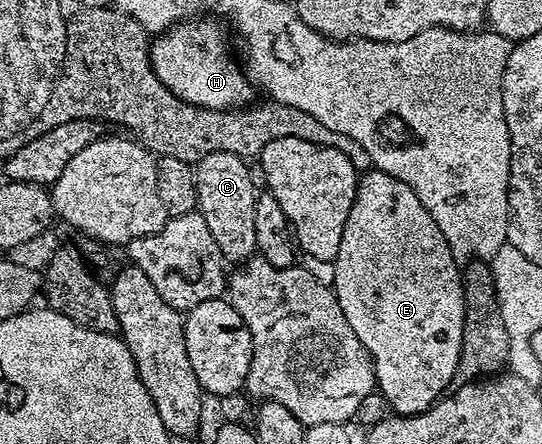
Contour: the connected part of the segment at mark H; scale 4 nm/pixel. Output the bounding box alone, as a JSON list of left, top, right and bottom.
[151,20,254,110]

